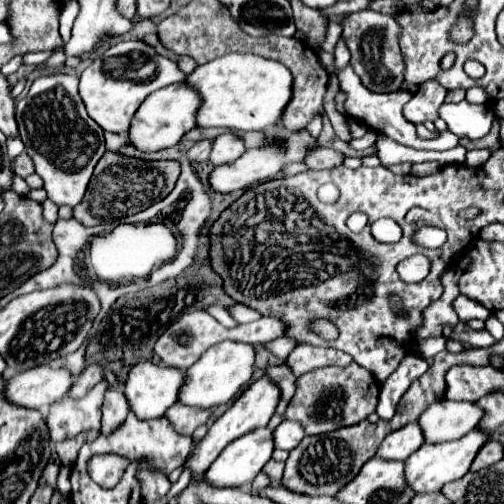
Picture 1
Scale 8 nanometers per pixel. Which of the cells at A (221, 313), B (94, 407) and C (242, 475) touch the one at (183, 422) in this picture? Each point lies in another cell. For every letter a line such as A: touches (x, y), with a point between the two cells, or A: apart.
A: apart
B: apart
C: apart

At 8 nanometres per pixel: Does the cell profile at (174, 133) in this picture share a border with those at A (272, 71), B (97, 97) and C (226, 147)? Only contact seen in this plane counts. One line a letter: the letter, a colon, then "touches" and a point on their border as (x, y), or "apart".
A: touches (200, 100)
B: touches (148, 95)
C: apart

